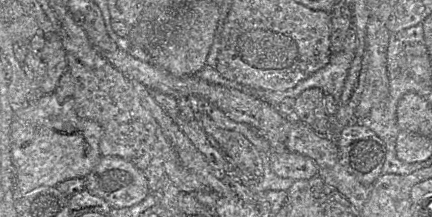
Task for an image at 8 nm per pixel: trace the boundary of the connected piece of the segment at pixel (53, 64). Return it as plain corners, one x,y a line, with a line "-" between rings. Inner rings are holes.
46,36
48,39
39,56
47,65
47,75
41,84
41,93
55,92
61,76
68,70
66,51
58,36

